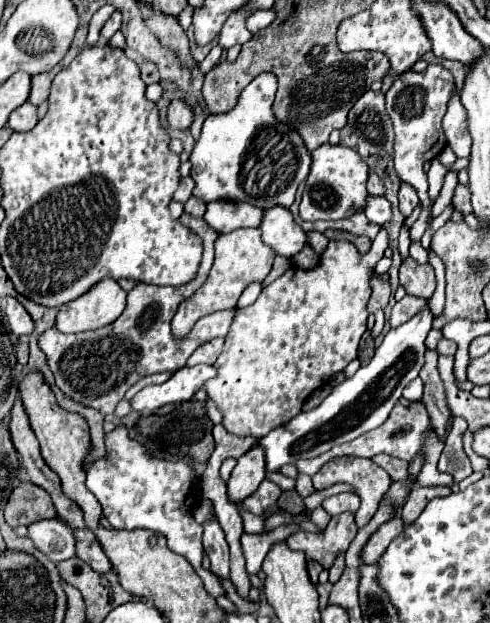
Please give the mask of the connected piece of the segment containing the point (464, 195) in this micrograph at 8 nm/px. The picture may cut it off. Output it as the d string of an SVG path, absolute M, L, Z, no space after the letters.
M461 184L457 186L455 196L453 196L453 206L455 206L455 210L459 210L463 214L473 212L473 208L471 208L471 192L469 192L467 186L461 186Z

